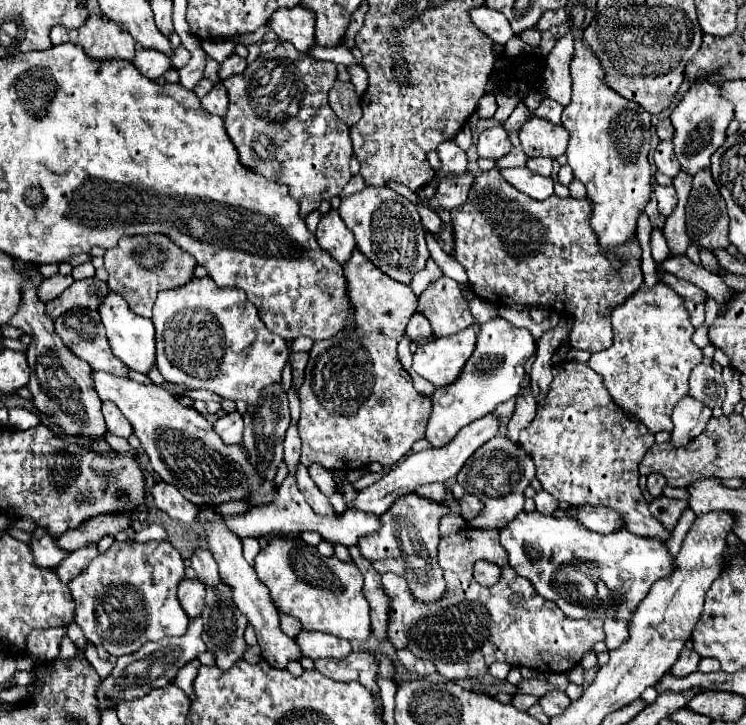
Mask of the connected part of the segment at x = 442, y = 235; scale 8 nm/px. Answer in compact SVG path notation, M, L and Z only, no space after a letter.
M442 222L438 232L432 232L432 238L440 244L440 248L448 254L454 256L454 232L452 232L452 224Z

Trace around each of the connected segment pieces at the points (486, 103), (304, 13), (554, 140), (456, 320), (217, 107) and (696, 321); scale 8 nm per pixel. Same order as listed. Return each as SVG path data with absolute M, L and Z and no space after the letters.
M484 92L484 96L478 102L476 108L480 118L492 118L492 114L496 112L496 94L494 92Z
M280 8L270 18L272 30L282 42L292 42L298 52L308 52L314 44L314 12L302 8Z
M532 118L520 128L520 144L526 156L548 156L558 158L566 152L570 132L562 124L552 124L544 118Z
M446 276L426 288L418 300L418 312L430 320L436 336L456 334L474 322L460 286Z
M222 82L214 84L214 88L202 98L202 106L204 106L204 110L208 110L210 114L226 116L226 108L228 108L228 92L226 92L226 88L224 88Z
M684 300L684 306L686 306L688 314L690 314L692 324L698 328L698 326L704 322L704 306L702 306L702 304L696 304L696 302L692 302L692 300Z

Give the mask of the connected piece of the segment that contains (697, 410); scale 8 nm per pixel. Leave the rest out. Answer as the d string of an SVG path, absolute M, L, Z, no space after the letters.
M684 396L676 404L672 414L672 422L674 422L672 444L682 446L690 442L706 428L710 418L712 418L712 410L706 404L702 404L700 400L694 400L692 396Z

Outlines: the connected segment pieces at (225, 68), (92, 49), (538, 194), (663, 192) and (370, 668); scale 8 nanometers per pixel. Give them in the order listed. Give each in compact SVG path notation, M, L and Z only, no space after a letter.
M232 54L226 62L220 64L218 78L220 78L220 80L226 80L226 78L232 76L232 74L240 74L240 72L244 72L244 68L246 68L246 60L240 58L240 56L236 56L236 54Z
M90 16L78 30L54 26L50 38L54 44L78 44L84 48L86 56L94 60L134 60L134 38L126 32L126 28L114 24L112 20L106 20L106 16Z
M504 168L500 174L520 192L532 196L534 200L546 200L554 194L554 180L550 176L534 174L528 168Z
M654 186L654 196L658 200L658 212L664 218L668 218L678 204L678 196L676 196L674 186Z
M352 652L346 660L314 660L314 666L318 672L322 672L324 676L332 678L332 680L358 680L360 684L364 684L370 692L378 694L378 686L376 686L376 660L370 654L362 654L362 652Z

